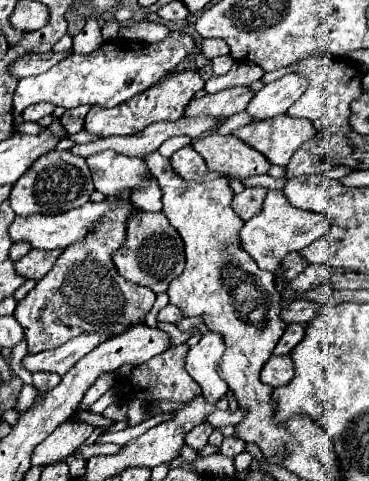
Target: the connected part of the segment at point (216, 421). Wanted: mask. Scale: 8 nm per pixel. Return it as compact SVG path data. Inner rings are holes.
M215 410L215 412L211 412L207 418L205 418L205 422L209 422L209 424L213 424L215 428L217 426L235 426L235 422L237 422L237 418L239 416L243 416L245 412L243 410L235 410L235 412L221 412L221 410Z

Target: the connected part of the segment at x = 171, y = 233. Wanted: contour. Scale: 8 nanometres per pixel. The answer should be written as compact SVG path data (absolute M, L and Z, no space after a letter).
M141 212L139 216L127 218L127 240L119 252L113 256L117 272L139 286L151 288L155 294L167 292L167 286L175 276L181 276L185 268L183 258L183 240L179 232L169 224L163 212Z

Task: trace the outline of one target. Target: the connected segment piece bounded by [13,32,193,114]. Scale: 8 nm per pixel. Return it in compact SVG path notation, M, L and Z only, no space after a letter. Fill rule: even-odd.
M171 32L169 38L157 44L131 42L117 38L117 42L105 42L91 54L71 54L49 72L39 76L27 76L19 80L13 94L13 110L21 114L27 106L39 102L53 102L65 110L89 104L101 108L113 108L135 94L147 90L165 74L173 72L193 52L193 38L183 32Z

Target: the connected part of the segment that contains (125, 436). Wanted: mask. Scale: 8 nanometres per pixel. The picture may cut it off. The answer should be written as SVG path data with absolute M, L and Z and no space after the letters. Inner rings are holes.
M159 414L159 416L155 416L155 418L149 418L149 420L141 422L139 426L128 427L119 432L105 431L97 438L96 443L115 443L123 446L133 438L141 436L143 432L151 430L153 426L157 426L157 424L161 424L161 422L167 422L167 420L173 420L173 418L175 418L175 414Z

